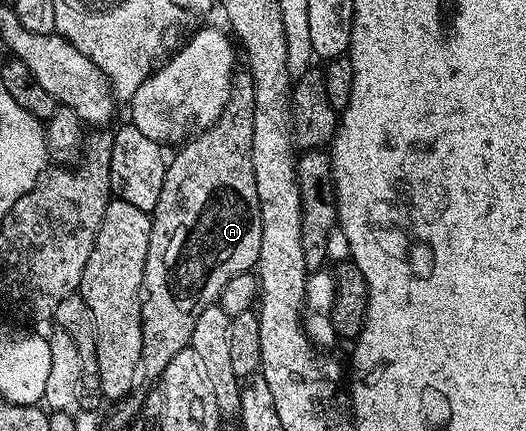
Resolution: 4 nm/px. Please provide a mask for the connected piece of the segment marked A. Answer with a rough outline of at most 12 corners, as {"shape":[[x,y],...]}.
{"shape":[[254,83],[167,162],[140,295],[143,376],[260,259]]}

